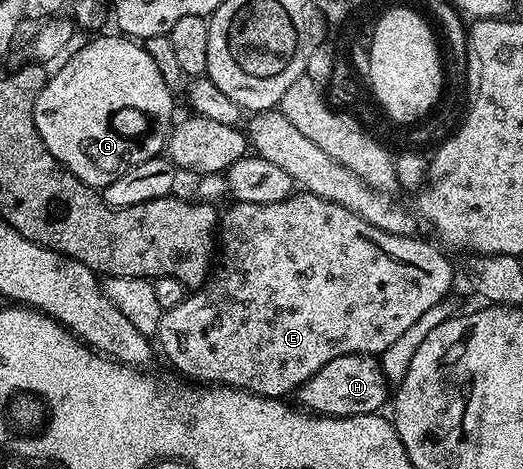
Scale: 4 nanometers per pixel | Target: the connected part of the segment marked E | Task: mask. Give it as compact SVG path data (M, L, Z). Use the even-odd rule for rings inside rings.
M296 191L296 192L293 192L293 194L292 194L292 196L290 196L290 197L287 197L287 198L286 198L286 199L282 199L282 200L281 200L281 201L279 201L279 202L278 202L278 203L262 203L262 204L261 204L261 205L259 205L259 204L258 204L258 203L246 203L246 202L245 202L245 201L236 201L236 202L235 202L235 203L232 203L232 206L230 206L230 207L229 207L229 209L228 209L228 210L226 210L226 211L225 211L225 213L224 213L224 210L223 210L223 213L222 213L222 216L221 216L221 217L220 217L220 218L219 218L219 221L218 221L218 260L217 260L217 261L216 261L216 262L215 262L215 265L214 265L214 268L213 268L213 270L212 270L212 272L211 272L211 274L210 274L210 276L209 276L209 278L208 278L208 280L207 280L207 281L205 281L205 282L204 282L204 284L203 284L203 285L201 285L201 286L200 286L200 288L199 288L199 289L197 289L197 290L195 290L195 292L193 292L193 293L192 293L192 294L191 294L191 295L189 295L189 296L188 296L188 297L187 297L187 298L186 298L186 299L185 299L185 300L184 300L184 301L183 301L183 302L182 302L182 303L178 303L178 307L170 307L170 308L169 308L169 309L165 309L165 310L163 310L163 312L161 312L161 315L160 315L160 322L159 322L159 323L158 323L158 331L157 331L157 332L156 332L156 333L155 333L155 335L154 335L154 337L155 337L155 340L156 340L156 341L157 341L157 342L158 342L158 345L159 345L159 341L158 341L158 340L160 340L160 345L161 345L161 347L162 347L162 348L164 348L164 353L165 353L165 355L166 355L166 356L168 356L168 361L169 361L169 363L170 363L170 364L172 364L172 365L173 365L173 367L174 367L174 368L176 368L176 369L177 369L177 371L178 371L178 372L180 372L180 373L185 373L185 375L186 375L186 376L188 376L188 377L193 377L193 379L194 379L194 380L196 380L196 381L193 381L193 382L196 382L196 383L207 383L207 384L208 384L208 385L209 385L209 386L212 386L212 387L215 387L215 386L217 386L217 385L230 385L230 386L232 386L232 388L234 388L234 389L244 389L244 390L245 390L245 391L246 391L246 392L247 392L247 393L257 393L257 395L259 395L259 396L260 396L260 397L278 397L278 398L281 398L281 399L284 399L284 398L287 398L287 397L288 397L288 396L289 396L289 395L288 395L288 394L287 394L287 393L288 393L288 392L290 392L290 391L291 391L291 389L292 389L292 392L293 392L293 391L296 391L296 390L299 390L299 388L300 388L300 386L302 386L302 385L304 385L304 384L306 384L306 383L307 383L307 382L308 382L308 381L309 381L309 380L310 380L310 378L312 378L312 377L313 377L313 375L315 375L315 373L317 373L317 372L318 372L318 371L322 371L322 367L326 367L326 363L330 363L330 359L338 359L338 358L339 358L339 357L341 357L341 356L342 356L342 355L350 355L350 354L351 354L351 353L367 353L367 354L369 354L369 355L379 355L379 354L381 354L381 353L384 353L384 352L385 352L385 351L386 351L386 347L390 347L390 343L394 343L394 339L398 339L398 335L402 335L402 334L404 334L404 333L405 333L405 331L407 331L407 329L408 329L408 328L410 328L410 326L412 326L412 324L413 324L413 323L414 323L414 322L416 322L416 320L417 320L417 319L418 319L418 318L420 318L420 316L422 316L422 314L424 314L424 313L425 313L425 312L426 312L426 311L430 311L430 307L434 307L434 306L435 306L435 305L439 305L439 304L441 304L441 302L443 302L443 301L444 301L444 300L445 300L445 298L447 298L447 297L444 297L444 296L446 296L446 295L447 295L447 293L448 293L448 292L450 292L450 291L451 291L451 289L452 289L452 265L451 265L451 263L450 263L450 262L448 262L448 257L447 257L447 255L448 255L448 256L449 256L449 254L448 254L448 253L447 253L447 252L445 252L445 250L444 250L444 249L443 249L443 248L440 248L440 247L437 247L437 246L436 246L436 245L435 245L435 244L433 244L433 242L432 242L432 241L431 241L431 240L429 240L429 241L430 241L430 242L428 242L428 241L423 241L423 239L422 239L422 238L420 238L420 237L416 237L416 236L417 236L417 235L405 235L405 234L402 234L402 233L387 233L387 232L386 232L386 231L382 231L382 230L381 230L381 229L379 229L379 228L378 228L378 227L374 227L374 223L366 223L366 219L362 219L362 218L361 218L361 217L359 217L359 215L357 215L357 214L356 214L356 213L355 213L355 212L354 212L354 211L350 211L350 210L349 210L349 209L347 209L347 208L346 208L346 207L342 207L342 206L341 206L341 205L339 205L339 204L338 204L338 203L334 203L334 202L333 202L333 201L331 201L331 200L330 200L330 199L322 199L322 198L321 198L321 197L319 197L319 196L318 196L318 195L314 195L314 194L313 194L313 193L306 193L306 192L303 192L303 191Z

